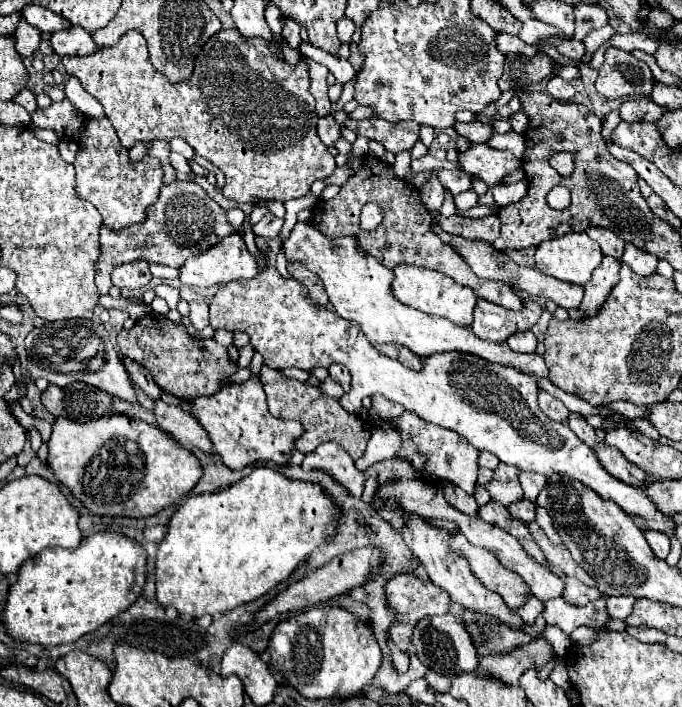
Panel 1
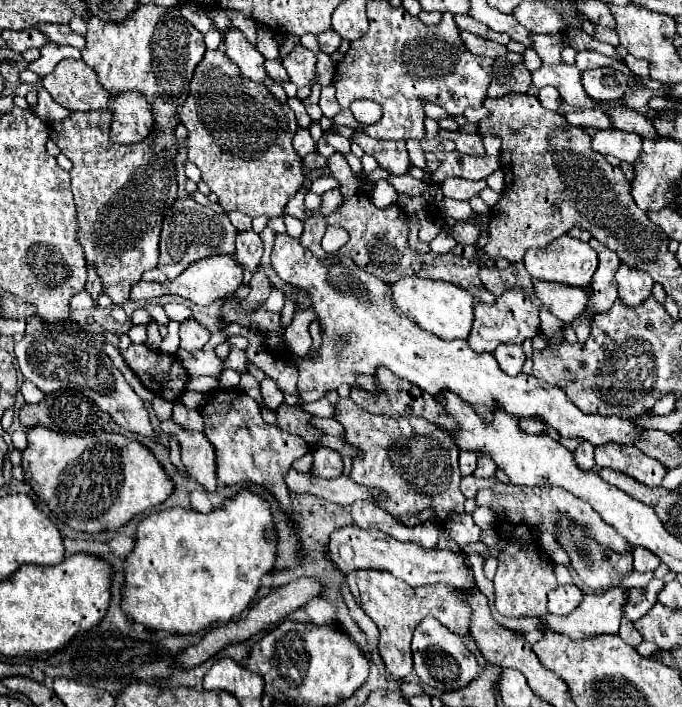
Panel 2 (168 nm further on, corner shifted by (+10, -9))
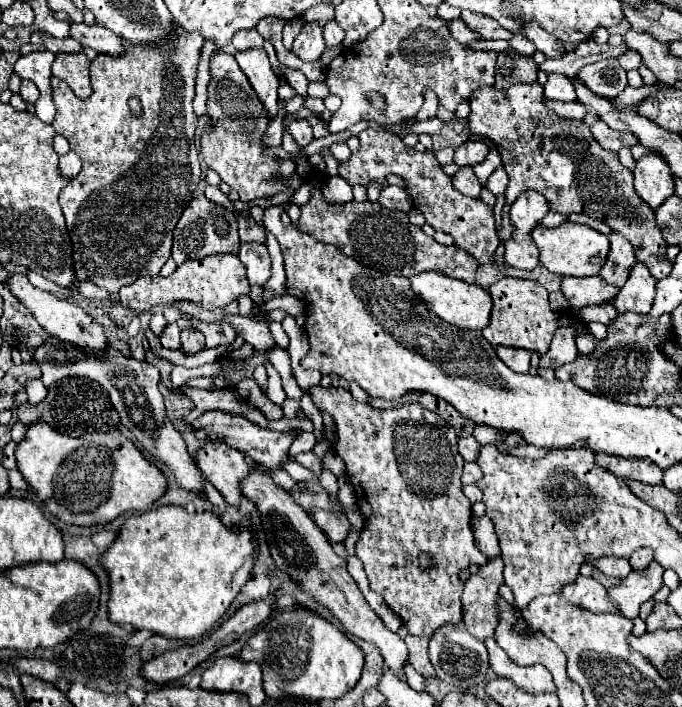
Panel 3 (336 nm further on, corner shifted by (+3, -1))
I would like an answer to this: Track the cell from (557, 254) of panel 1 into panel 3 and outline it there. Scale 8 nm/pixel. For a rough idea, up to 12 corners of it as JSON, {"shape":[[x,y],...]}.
{"shape":[[580,223],[532,231],[560,277],[598,275],[610,241]]}

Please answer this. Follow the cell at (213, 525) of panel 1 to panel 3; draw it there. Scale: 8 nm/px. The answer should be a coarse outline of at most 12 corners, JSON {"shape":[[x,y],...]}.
{"shape":[[134,513],[100,557],[112,623],[200,637],[250,579],[248,523]]}

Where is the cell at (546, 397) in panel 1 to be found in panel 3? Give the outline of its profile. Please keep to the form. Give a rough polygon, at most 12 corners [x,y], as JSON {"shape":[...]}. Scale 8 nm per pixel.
{"shape":[[486,425],[474,427],[474,439],[480,445],[502,441],[506,431]]}

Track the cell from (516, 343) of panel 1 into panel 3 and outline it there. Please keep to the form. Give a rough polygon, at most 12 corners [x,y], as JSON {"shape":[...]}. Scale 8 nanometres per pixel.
{"shape":[[496,347],[496,355],[516,373],[528,373],[530,351]]}

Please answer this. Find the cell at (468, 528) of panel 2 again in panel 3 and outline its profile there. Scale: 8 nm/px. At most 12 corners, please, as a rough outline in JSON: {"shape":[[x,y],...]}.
{"shape":[[474,517],[472,531],[478,549],[494,559],[498,537],[488,517]]}

